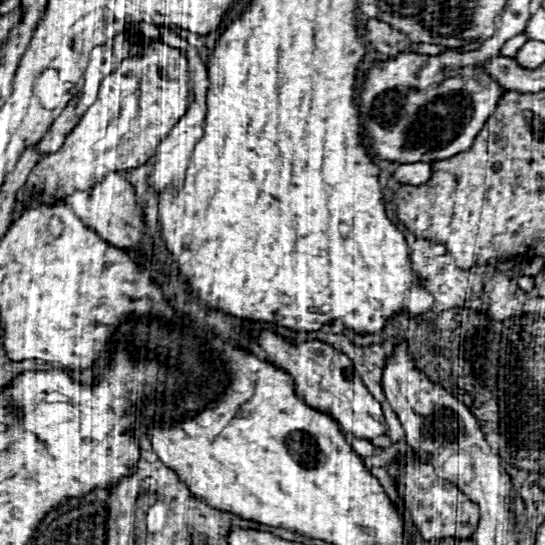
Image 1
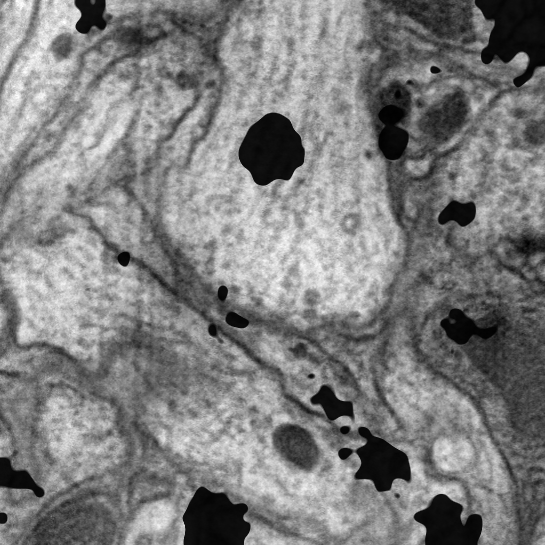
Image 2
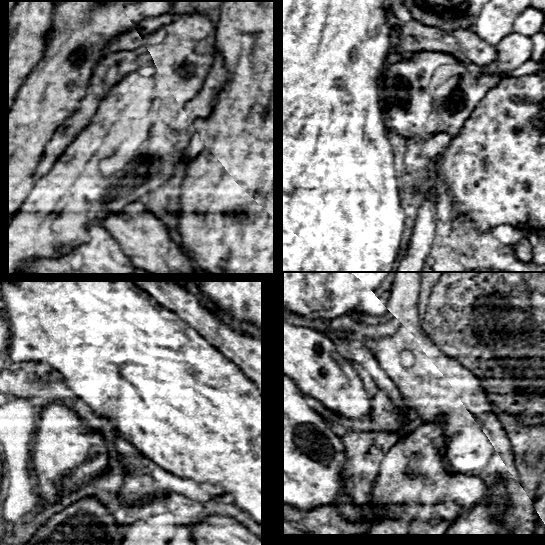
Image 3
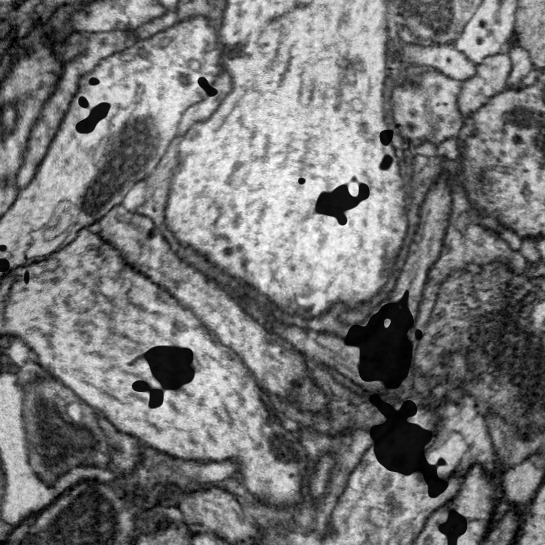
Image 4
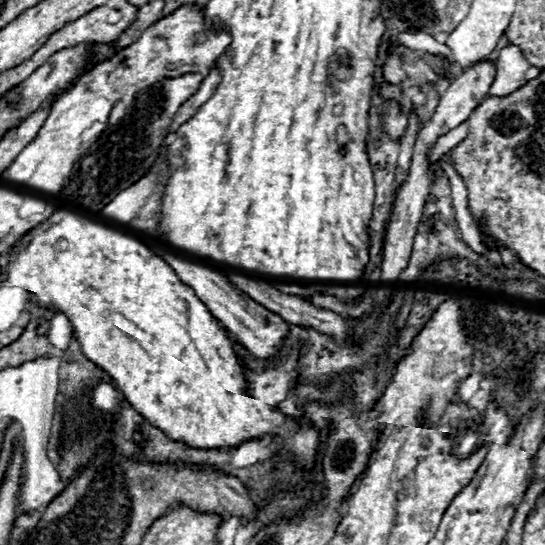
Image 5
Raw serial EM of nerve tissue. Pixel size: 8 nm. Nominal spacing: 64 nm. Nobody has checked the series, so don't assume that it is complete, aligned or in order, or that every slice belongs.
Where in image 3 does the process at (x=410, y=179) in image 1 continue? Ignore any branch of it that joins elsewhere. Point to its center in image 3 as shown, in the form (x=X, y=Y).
(x=436, y=145)

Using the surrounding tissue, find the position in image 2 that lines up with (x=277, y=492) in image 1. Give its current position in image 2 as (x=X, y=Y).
(x=275, y=486)

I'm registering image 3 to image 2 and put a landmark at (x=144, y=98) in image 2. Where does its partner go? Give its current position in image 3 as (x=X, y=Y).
(x=160, y=109)

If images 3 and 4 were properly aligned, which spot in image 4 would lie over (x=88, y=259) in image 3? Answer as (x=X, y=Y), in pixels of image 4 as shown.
(x=65, y=260)

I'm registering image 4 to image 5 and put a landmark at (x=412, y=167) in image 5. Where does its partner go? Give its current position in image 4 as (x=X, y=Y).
(x=436, y=158)

